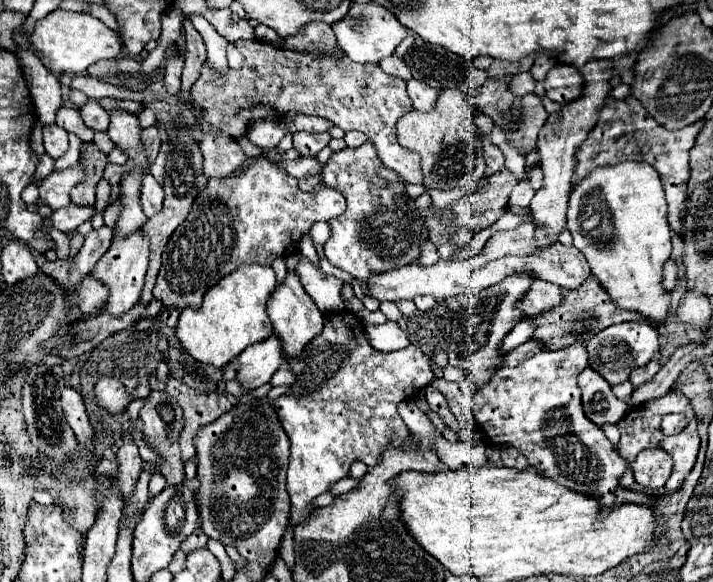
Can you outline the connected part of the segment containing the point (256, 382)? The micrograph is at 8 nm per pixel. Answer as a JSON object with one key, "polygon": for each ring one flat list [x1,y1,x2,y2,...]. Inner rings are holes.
{"polygon":[[275,335,271,339,265,339,265,343,255,343,253,347,247,347,237,359,239,369,235,379,241,383,243,395,267,383,271,375,285,363,281,343]]}

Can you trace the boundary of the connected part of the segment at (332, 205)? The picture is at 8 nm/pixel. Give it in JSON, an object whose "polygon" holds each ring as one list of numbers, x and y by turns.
{"polygon":[[259,157,241,175,231,175,229,179,215,179,207,183,205,191,201,191,201,195,195,199,195,205,189,211,185,223,177,227,177,231,171,235,163,251,161,269,157,275,157,283,153,287,153,295,167,309,185,309,185,307,201,309,203,295,225,275,233,273,239,265,243,263,271,265,277,257,295,253,299,249,301,237,309,233,313,223,335,219,341,213,345,213,345,199,339,191,319,185,315,191,303,193,297,187,297,179,285,175,285,171,281,171,269,159]]}

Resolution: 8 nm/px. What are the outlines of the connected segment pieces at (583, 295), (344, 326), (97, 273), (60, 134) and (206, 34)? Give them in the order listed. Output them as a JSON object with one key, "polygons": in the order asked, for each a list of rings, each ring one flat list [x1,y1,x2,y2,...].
{"polygons":[[[589,277,579,289,561,287,561,295,563,295,563,303,559,307,547,309,543,315,537,315,537,317,523,317,535,325,535,333,531,335,531,341,537,341,545,349,551,349,551,351,559,351,573,343,587,343,593,335,607,329,609,325,643,319,643,315,617,309,615,303,607,297,605,289,593,277]],[[349,311,327,315,323,333,313,339,309,347,305,347,301,359,289,359,289,365,297,375,297,383,291,385,291,395,275,399,275,409,291,441,287,491,291,497,291,525,297,527,299,523,307,521,317,509,313,505,315,497,329,491,333,483,349,475,349,467,353,461,363,461,365,465,373,467,381,459,385,447,399,447,411,435,397,413,397,405,403,399,409,399,415,391,427,387,435,379,435,373,431,367,431,359,425,353,417,351,417,347,413,345,393,353,375,351,365,339,363,323]],[[135,231,133,235,129,235,129,239,115,239,111,243,109,251,97,261,91,273,93,279,97,279,109,291,109,297,101,311,109,313,111,317,121,317,139,301,143,277,147,271,147,257,149,257,149,249,145,249,145,239,141,239,141,231]],[[59,125,43,127,43,139,45,139,47,155,51,155,53,159,59,159,65,155,65,151,69,147,69,139,67,139,67,131,63,127,59,127]],[[187,15,187,17,205,41,207,63,209,63,211,71,217,77,223,77,229,69,229,65,227,65,227,45,229,45,229,41,225,37,221,37,203,15]]]}

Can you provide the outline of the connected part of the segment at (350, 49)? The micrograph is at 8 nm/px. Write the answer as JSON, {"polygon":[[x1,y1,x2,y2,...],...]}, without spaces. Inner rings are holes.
{"polygon":[[353,3,353,7,349,9,349,15,345,15,341,23,333,25,333,31,341,51,355,63,377,63,383,57,393,55,397,45,407,35,407,29,397,21,397,17,375,3,365,3,365,5]]}

